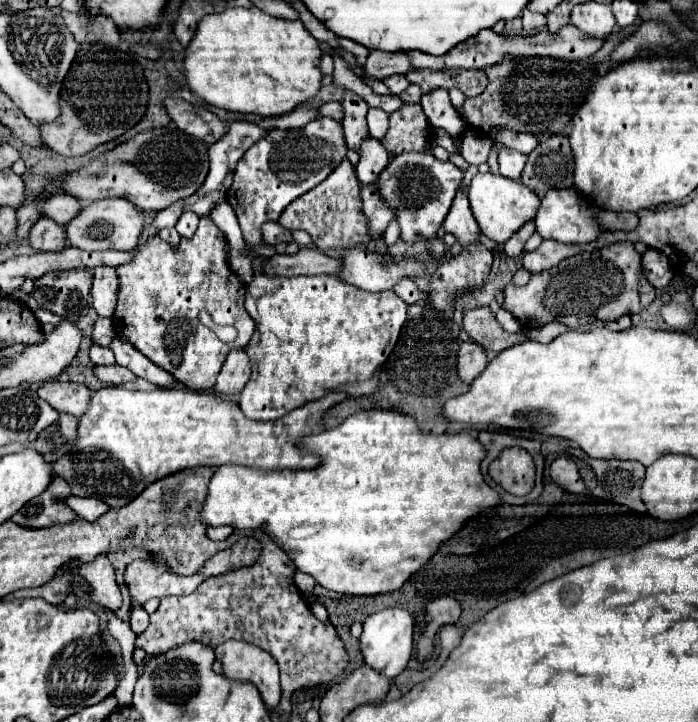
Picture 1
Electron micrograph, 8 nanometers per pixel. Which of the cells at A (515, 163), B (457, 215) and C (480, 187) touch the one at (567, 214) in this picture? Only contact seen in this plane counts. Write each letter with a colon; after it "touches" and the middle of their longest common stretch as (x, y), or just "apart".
A: apart
B: apart
C: touches (537, 208)

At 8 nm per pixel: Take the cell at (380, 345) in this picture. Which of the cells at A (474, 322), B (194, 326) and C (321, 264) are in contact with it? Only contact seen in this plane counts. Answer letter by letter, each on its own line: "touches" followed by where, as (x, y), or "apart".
A: apart
B: touches (249, 315)
C: touches (299, 274)

